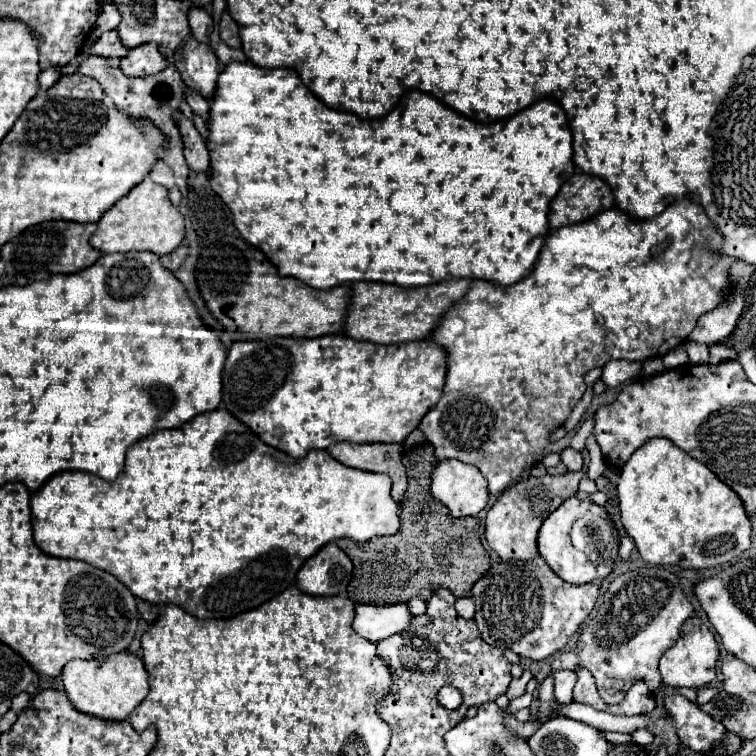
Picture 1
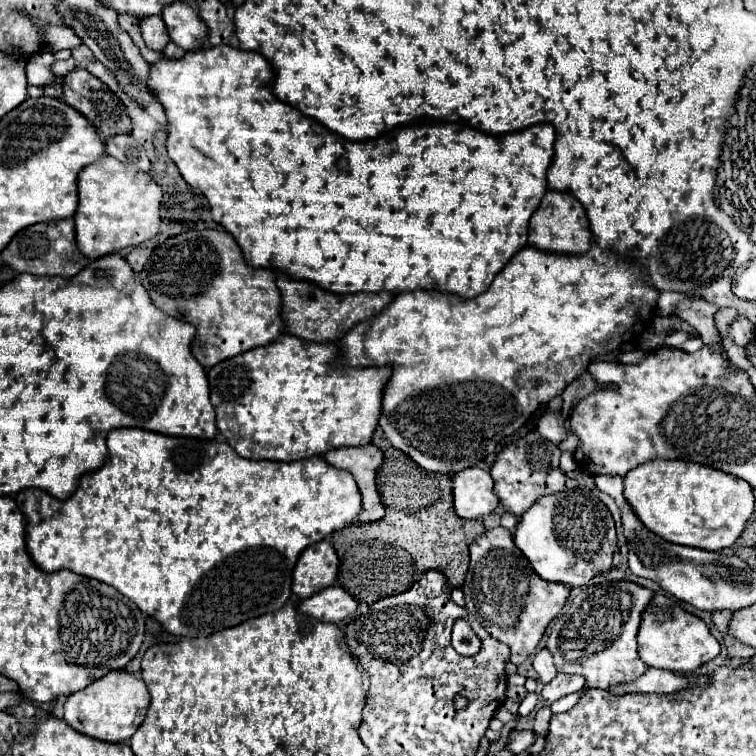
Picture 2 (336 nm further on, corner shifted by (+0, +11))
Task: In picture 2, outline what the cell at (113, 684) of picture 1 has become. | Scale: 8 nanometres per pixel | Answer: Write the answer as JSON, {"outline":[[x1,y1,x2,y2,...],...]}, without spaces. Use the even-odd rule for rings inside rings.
{"outline":[[114,669,108,671,104,677,92,681,82,691,68,695,64,703,64,721,72,729,88,737,110,743,124,743,144,721,148,705,150,705,150,693,146,689,146,683,126,669]]}

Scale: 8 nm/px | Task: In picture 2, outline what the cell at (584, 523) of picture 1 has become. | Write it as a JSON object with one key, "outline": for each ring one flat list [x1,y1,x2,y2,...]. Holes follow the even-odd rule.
{"outline":[[566,489,536,501,520,517,514,541,540,577,570,587,580,587,594,575,608,571,618,553,616,525,608,507,596,495,582,489]]}

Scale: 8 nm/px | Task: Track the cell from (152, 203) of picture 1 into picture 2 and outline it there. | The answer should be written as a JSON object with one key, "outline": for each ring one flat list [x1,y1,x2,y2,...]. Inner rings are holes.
{"outline":[[106,155,80,171,78,209,74,215,76,245,90,259,98,259,126,247,138,247,158,233,162,223,160,207,162,189,148,173]]}

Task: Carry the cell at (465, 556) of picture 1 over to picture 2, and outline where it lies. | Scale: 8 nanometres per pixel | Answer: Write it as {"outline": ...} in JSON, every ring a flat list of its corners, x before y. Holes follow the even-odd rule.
{"outline":[[376,429,372,435,372,443,384,449,384,463,378,469,378,491,382,497,382,503,386,507,386,517,374,523,354,523,350,527,344,527,336,533,332,533,330,541,340,557,340,577,338,585,348,591,358,601,376,603,384,597,398,595,404,589,410,589,414,583,420,581,420,577,430,571,442,571,452,587,462,587,464,575,468,571,470,563,470,543,484,535,484,525,478,519,460,519,454,513,452,507,452,481,450,475,440,473,424,473,406,453,398,451,390,445,390,441,384,437,384,431]]}

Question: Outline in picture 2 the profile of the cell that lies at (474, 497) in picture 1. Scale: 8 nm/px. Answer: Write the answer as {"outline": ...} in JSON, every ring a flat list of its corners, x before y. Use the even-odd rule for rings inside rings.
{"outline":[[466,467,456,473,452,477,456,515,462,519,478,519,492,513,498,507,492,487,490,473,480,467]]}

